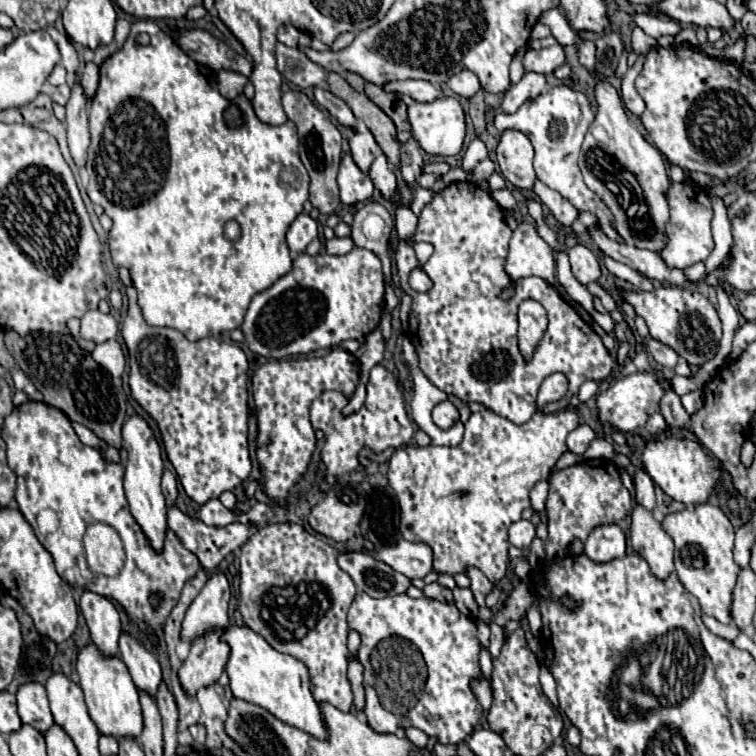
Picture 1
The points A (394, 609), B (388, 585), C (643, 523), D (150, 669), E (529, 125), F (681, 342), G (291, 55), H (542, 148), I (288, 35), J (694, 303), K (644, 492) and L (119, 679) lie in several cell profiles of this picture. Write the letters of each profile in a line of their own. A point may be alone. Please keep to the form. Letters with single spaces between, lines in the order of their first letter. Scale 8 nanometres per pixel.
A
B
C
D
E H
F J
G
I
K
L

